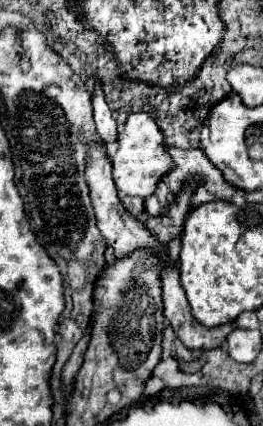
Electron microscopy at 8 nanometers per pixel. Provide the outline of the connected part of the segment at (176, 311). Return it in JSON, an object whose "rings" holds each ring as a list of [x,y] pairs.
{"rings":[[[171,263],[163,267],[163,303],[165,317],[169,319],[175,335],[189,349],[217,349],[225,343],[227,335],[237,327],[235,321],[221,327],[203,327],[201,323],[197,323],[191,315],[191,307],[179,283],[179,273],[171,269]]]}

